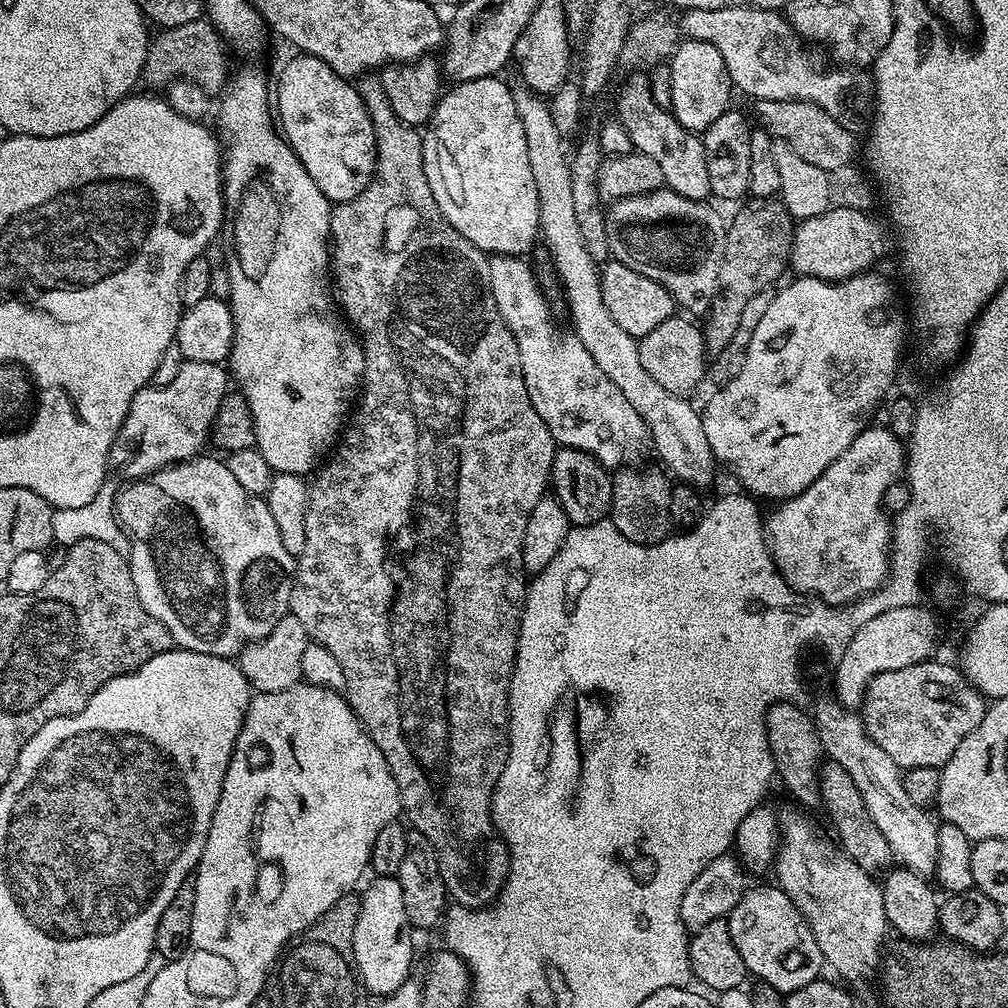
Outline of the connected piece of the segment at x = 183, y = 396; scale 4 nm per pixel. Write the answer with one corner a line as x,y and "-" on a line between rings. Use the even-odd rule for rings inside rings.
184,360
181,363
178,374
174,374
174,382
161,388
149,386
138,390
138,394
134,394
130,402
130,410
112,443
112,449
108,455
111,471
117,472
120,476
128,476
124,478
139,478
157,472
160,468
181,464
183,460
190,460
193,456
203,453
212,435
214,418
229,391
230,372
224,364
193,360

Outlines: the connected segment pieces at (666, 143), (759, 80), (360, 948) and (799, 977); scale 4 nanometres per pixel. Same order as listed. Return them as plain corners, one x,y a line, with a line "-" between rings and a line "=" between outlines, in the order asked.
633,71
628,77
630,77
629,80
620,88
615,115
618,117
620,125
626,130
626,134
630,134
633,149
654,158
654,162
658,162
658,166
662,166
664,183
673,192
682,194
682,198
687,200
707,201
712,196
712,191
710,190
710,174
706,170
706,150
703,139
697,133
685,130
669,109
663,108
654,100
651,96
649,77
643,71
=
727,8
721,12
710,10
687,10
679,17
680,31
687,39
710,42
718,54
722,54
722,62
726,62
728,76
732,87
737,93
745,92
758,100
801,100
814,106
822,106
830,118
834,118
849,132
859,133
860,123
873,111
874,85
871,75
856,66
836,66
831,72
823,68
810,53
807,52
805,41
788,23
779,11
771,8
=
376,876
360,896
358,922
354,926
352,949
356,974
365,993
383,998
398,990
413,971
412,935
414,929
406,918
406,901
395,876
=
778,886
772,888
749,887
742,894
738,906
726,917
730,938
742,954
742,962
749,973
764,984
769,984
781,994
787,994
821,979
825,971
824,955
814,942
814,930
794,906
794,902

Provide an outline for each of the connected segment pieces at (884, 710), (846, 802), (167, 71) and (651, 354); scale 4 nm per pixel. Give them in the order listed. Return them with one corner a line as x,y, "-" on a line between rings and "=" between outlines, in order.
940,658
923,660
921,664
902,666
902,670
886,670
879,672
864,692
862,719
864,729
869,738
894,762
901,770
914,767
943,768
944,763
958,750
962,738
974,730
982,722
986,711
986,698
971,684
959,667
943,664
=
825,759
820,766
820,803
823,812
828,814
836,830
836,836
841,844
839,847
844,855
858,862
862,870
880,874
880,871
883,873
893,863
890,842
886,842
882,830
874,826
874,818
870,818
870,810
866,810
866,802
862,802
862,794
858,794
858,786
854,786
854,778
850,778
850,774
846,774
846,770
838,766
838,762
830,759
=
201,18
194,22
186,22
182,26
163,29
159,34
161,36
157,40
155,37
149,43
142,73
143,83
152,87
149,89
160,90
172,81
183,78
192,80
206,93
223,93
230,75
227,56
229,53
226,51
224,39
220,37
211,20
=
673,314
669,320
662,322
662,326
654,326
650,334
639,337
638,343
642,367
646,369
646,374
650,374
650,378
654,378
658,386
670,390
670,394
678,394
685,398
691,397
693,395
691,392
699,386
700,379
702,381
705,379
706,349
704,333
699,323
683,315

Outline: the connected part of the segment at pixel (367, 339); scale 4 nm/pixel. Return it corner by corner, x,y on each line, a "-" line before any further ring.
375,75
359,77
358,87
374,126
376,169
372,181
362,194
358,194
358,198
333,207
330,218
330,276
339,307
364,346
364,378
350,423
343,429
330,459
315,473
316,481
311,481
308,490
306,546
302,546
302,554
296,561
290,615
302,622
302,630
306,630
311,643
326,646
326,650
338,658
338,666
342,666
344,675
342,695
374,746
382,750
390,766
390,774
394,774
400,807
403,815
408,815
407,823
412,823
411,827
421,832
430,846
434,846
445,893
451,899
453,896
456,899
453,901
465,910
487,909
499,896
508,877
508,848
492,825
492,795
508,757
508,687
516,661
524,599
528,597
529,581
522,562
522,538
526,538
530,510
534,510
534,506
538,506
540,499
546,495
552,459
558,445
552,439
546,422
542,422
538,410
534,410
534,402
530,402
518,342
514,342
514,334
510,334
502,314
498,314
494,294
488,285
489,257
462,238
462,234
444,220
444,215
438,210
438,202
434,202
430,182
426,182
421,133
413,125
403,124
398,114
390,110
390,102

